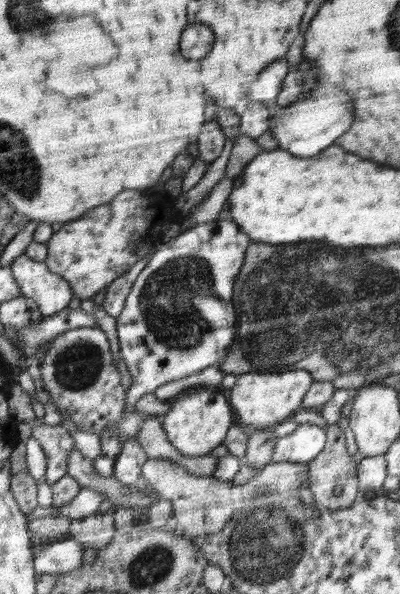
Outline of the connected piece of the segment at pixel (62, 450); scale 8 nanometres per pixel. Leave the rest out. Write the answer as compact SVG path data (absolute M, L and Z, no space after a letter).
M41 421L34 424L31 435L47 456L47 473L43 481L52 487L67 474L67 457L76 448L74 439L61 424L53 427Z

